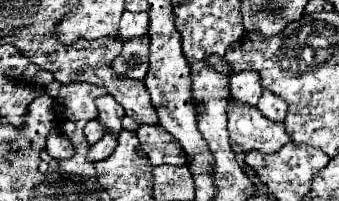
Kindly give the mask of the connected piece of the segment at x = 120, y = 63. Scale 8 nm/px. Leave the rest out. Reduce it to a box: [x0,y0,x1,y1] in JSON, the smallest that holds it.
[112,34,150,80]

